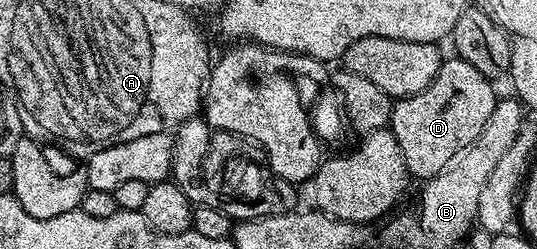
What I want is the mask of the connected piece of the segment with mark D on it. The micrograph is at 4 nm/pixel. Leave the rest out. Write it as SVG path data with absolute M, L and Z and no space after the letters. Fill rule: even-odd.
M451 57L443 62L428 89L394 103L388 130L400 141L404 165L413 178L414 175L418 181L432 178L456 157L456 153L480 137L496 102L490 82L480 69L472 69L468 61Z

